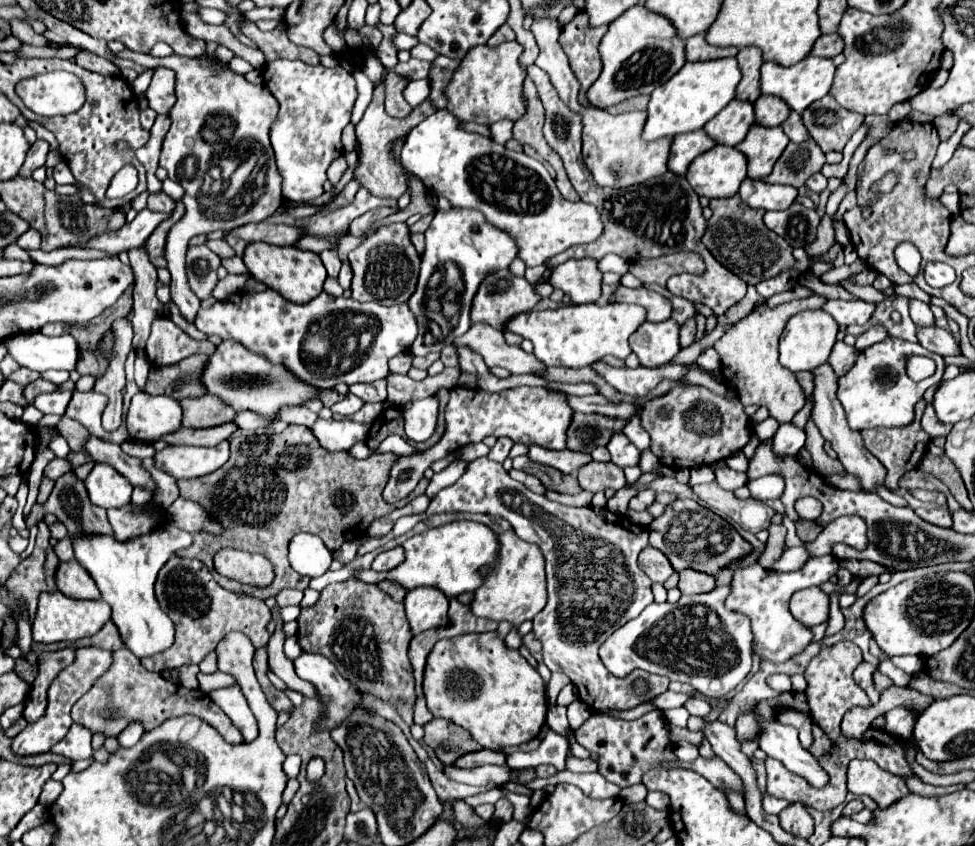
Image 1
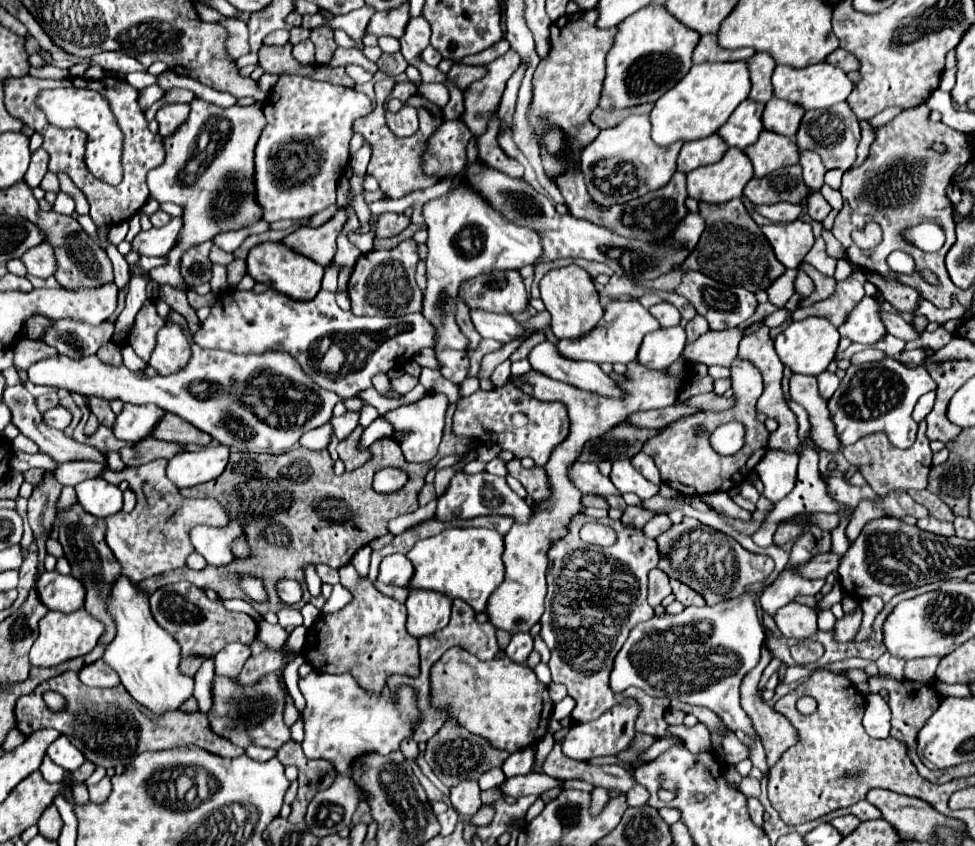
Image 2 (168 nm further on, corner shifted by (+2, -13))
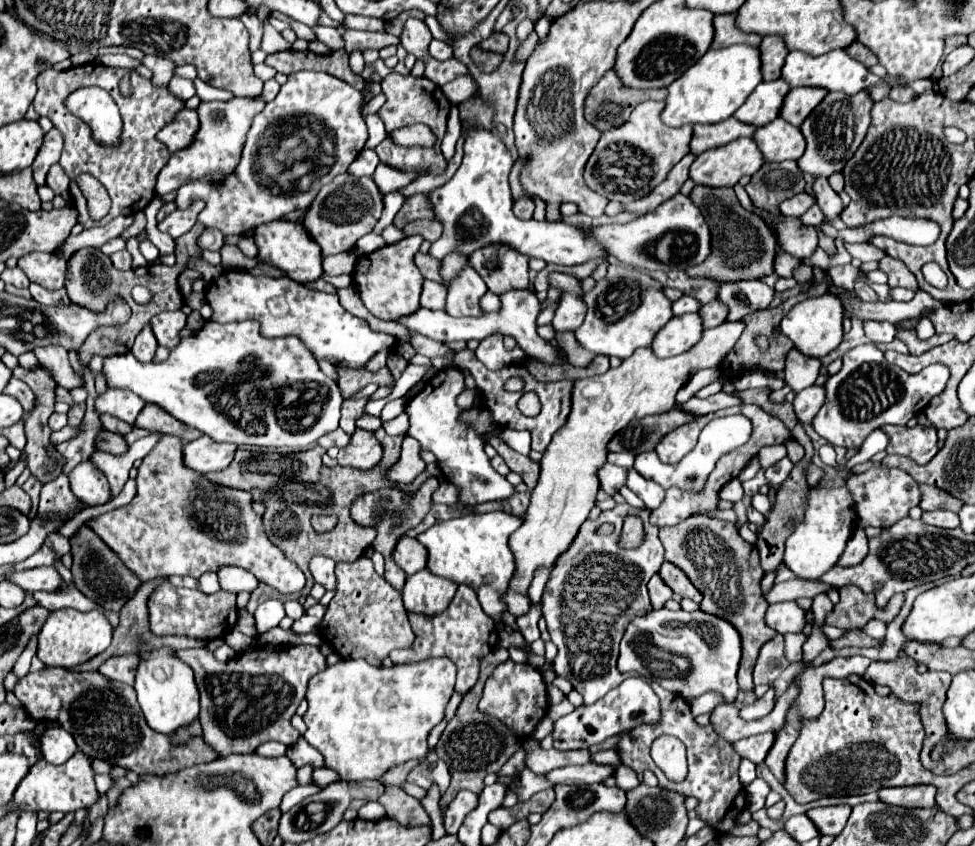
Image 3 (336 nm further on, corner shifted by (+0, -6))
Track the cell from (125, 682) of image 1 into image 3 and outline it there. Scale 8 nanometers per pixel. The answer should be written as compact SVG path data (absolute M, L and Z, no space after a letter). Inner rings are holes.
M43 668L23 676L15 686L15 696L37 722L57 720L75 738L75 744L87 756L107 760L137 774L165 776L195 764L213 762L217 758L217 754L213 754L213 750L209 750L201 738L191 738L183 746L173 746L171 736L149 730L137 704L135 690L127 684L111 682L99 672Z

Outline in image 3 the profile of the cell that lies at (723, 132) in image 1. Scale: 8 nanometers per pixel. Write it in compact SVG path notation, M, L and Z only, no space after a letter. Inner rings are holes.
M783 78L761 82L761 86L757 86L757 90L753 90L753 94L749 96L749 102L745 102L745 106L741 106L741 110L737 110L737 114L733 116L755 126L769 124L779 116L789 90L791 88Z

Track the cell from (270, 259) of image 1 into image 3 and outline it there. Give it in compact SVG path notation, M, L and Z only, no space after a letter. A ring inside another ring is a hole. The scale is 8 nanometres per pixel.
M273 220L269 224L261 224L255 230L255 242L257 242L257 248L259 248L257 258L265 264L273 264L273 266L281 268L295 282L301 282L301 284L303 282L313 282L323 274L321 248L309 236L309 232L305 230L303 224L289 222L289 220Z

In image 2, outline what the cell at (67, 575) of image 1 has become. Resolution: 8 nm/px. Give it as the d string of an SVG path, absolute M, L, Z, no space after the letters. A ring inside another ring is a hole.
M45 571L41 573L37 581L37 591L41 601L61 613L73 613L83 607L85 601L85 589L81 581L75 581L71 575L61 575L57 571Z

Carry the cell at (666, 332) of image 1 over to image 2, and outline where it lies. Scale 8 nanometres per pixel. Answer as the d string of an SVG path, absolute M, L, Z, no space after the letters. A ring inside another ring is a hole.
M669 327L669 329L657 329L649 333L639 349L637 361L653 371L667 369L685 347L685 331L683 327Z

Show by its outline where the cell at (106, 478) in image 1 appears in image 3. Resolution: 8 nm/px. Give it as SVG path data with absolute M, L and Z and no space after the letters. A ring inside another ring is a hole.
M91 460L79 462L69 472L69 484L71 484L71 492L77 496L77 500L81 500L89 506L105 504L111 498L109 482L107 482L105 474Z

